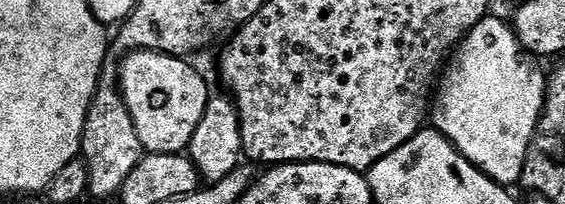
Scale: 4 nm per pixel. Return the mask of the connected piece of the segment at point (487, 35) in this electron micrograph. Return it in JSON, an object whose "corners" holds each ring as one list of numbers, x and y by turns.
{"corners":[[485,16,474,29,466,33,465,40,452,54,431,105,431,125,491,180,506,187,513,187,513,184,516,186,520,182,529,144,541,118,547,77,544,72,541,74,534,54,517,38,517,31,512,24,508,20,500,21,493,16]]}

